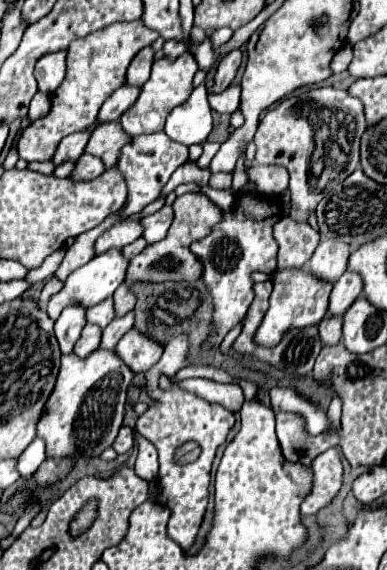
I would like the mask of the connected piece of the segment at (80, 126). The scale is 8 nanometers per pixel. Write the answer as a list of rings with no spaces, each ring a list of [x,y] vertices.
[[[129,21],[107,25],[79,41],[73,41],[67,51],[67,75],[59,89],[51,95],[51,111],[49,115],[33,121],[21,133],[19,157],[25,161],[49,161],[63,137],[89,129],[105,99],[125,83],[125,71],[131,59],[157,37],[159,33],[143,25],[143,21]]]

